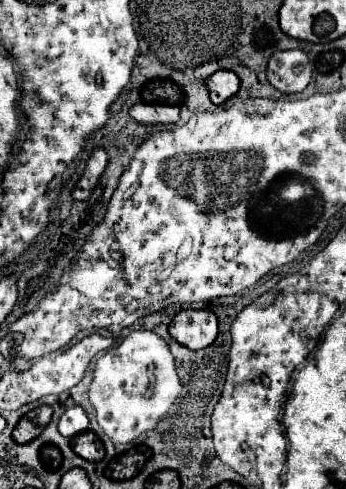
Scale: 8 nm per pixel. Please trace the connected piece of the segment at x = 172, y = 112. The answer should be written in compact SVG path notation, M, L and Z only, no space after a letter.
M133 105L129 115L141 125L173 125L179 121L179 107L177 105Z

